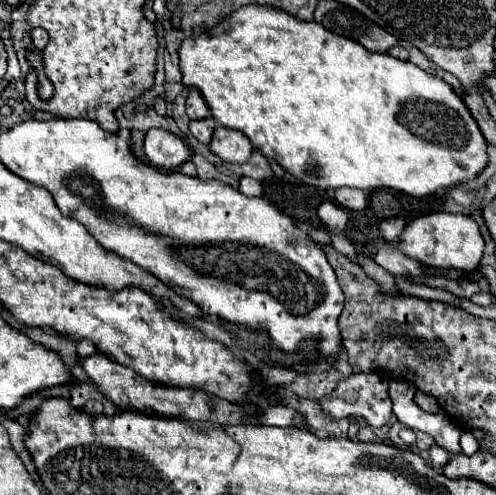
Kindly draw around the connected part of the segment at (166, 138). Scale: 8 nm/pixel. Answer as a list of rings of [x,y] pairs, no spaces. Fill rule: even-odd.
[[[150,128],[146,132],[144,152],[148,160],[162,170],[178,168],[192,158],[192,150],[184,144],[184,140],[162,128]]]

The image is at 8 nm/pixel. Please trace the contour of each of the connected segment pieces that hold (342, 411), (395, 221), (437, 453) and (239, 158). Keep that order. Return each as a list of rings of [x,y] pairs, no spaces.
[[[362,372],[362,374],[350,374],[346,380],[342,380],[328,396],[318,400],[322,410],[332,418],[332,420],[342,420],[342,418],[362,418],[374,428],[380,428],[388,424],[392,418],[392,400],[388,396],[388,382],[384,376],[378,372]]]
[[[388,218],[380,224],[380,232],[382,232],[382,240],[384,242],[396,242],[400,238],[404,230],[404,220],[402,218]]]
[[[432,446],[430,448],[430,466],[432,468],[444,468],[448,458],[450,458],[450,454],[444,452],[440,446]]]
[[[218,126],[214,130],[214,136],[212,136],[212,142],[208,144],[208,148],[216,156],[220,156],[224,162],[234,162],[234,164],[246,162],[252,154],[250,140],[242,132],[226,128],[226,126]]]

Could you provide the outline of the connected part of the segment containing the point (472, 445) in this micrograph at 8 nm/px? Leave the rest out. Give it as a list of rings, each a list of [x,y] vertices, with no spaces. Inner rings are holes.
[[[462,432],[462,436],[460,436],[460,446],[462,446],[462,450],[464,450],[466,456],[472,456],[472,454],[478,450],[478,440],[476,440],[470,432]]]

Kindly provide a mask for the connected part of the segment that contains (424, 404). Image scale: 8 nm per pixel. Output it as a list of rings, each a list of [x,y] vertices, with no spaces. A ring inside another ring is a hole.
[[[420,390],[416,391],[414,401],[422,410],[426,410],[426,412],[438,412],[438,410],[440,410],[436,398],[434,398],[434,396],[428,396],[428,394],[424,394],[424,392]]]

